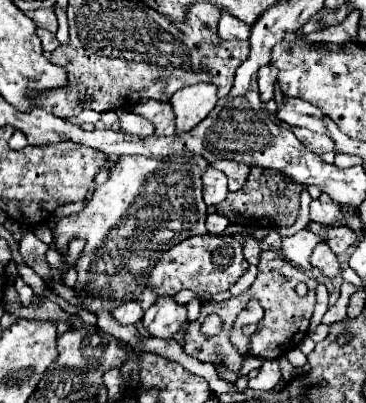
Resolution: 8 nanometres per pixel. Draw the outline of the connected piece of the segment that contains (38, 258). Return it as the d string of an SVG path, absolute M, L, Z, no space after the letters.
M21 230L21 242L19 242L19 254L23 256L25 264L31 266L41 278L51 278L51 268L45 260L45 252L49 246L41 242L31 230Z

